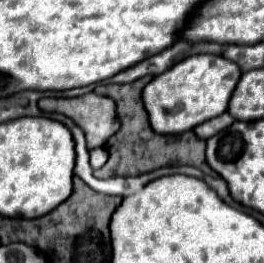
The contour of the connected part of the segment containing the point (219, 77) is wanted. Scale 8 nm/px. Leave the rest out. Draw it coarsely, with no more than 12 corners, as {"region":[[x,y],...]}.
{"region":[[191,55],[143,89],[153,131],[179,135],[227,111],[241,69]]}

